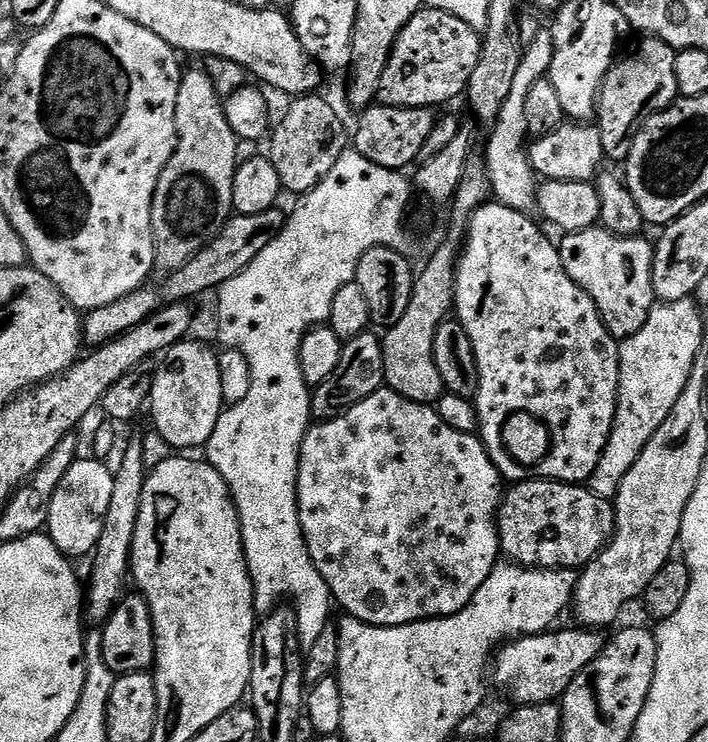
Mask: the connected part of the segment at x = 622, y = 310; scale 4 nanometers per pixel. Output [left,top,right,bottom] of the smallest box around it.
[558,226,654,342]

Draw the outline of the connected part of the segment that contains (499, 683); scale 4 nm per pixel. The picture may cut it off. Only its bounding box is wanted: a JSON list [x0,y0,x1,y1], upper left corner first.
[490,626,603,706]

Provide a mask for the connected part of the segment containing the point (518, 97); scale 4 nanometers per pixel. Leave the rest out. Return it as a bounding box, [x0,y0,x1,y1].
[484,30,552,213]

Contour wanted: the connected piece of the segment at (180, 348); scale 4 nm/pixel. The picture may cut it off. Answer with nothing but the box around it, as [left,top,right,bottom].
[150,338,225,450]

